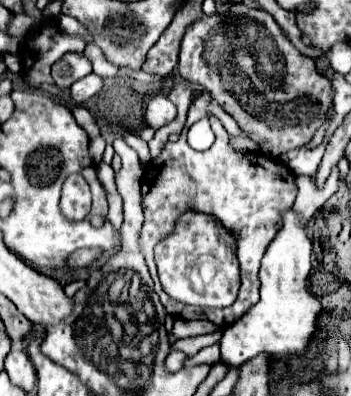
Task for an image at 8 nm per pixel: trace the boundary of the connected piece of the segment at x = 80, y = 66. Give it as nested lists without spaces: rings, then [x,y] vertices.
[[[64,54],[58,62],[52,66],[52,78],[58,86],[72,86],[76,80],[88,76],[92,72],[92,64],[84,54]]]

